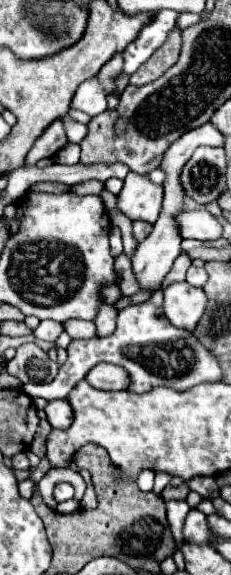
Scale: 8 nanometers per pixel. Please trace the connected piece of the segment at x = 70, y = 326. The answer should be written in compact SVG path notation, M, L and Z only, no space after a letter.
M67 320L63 324L65 332L77 340L77 338L93 338L95 330L93 330L93 322L85 322L85 320Z

